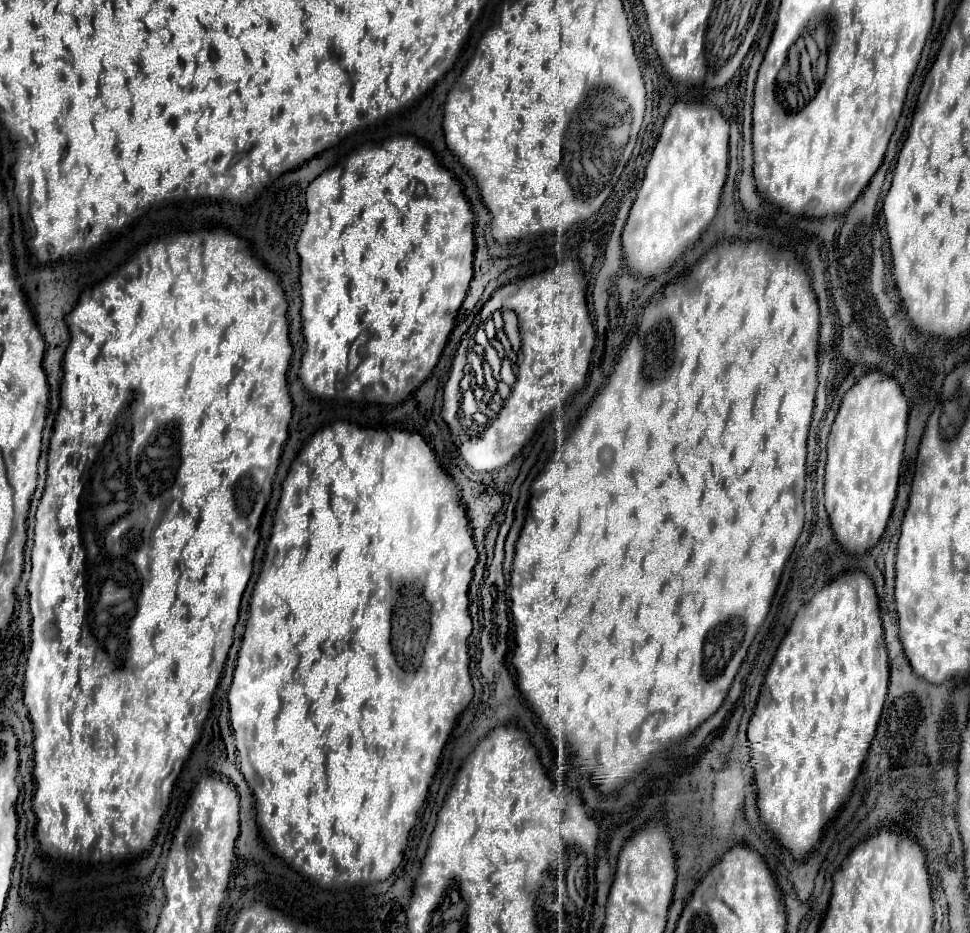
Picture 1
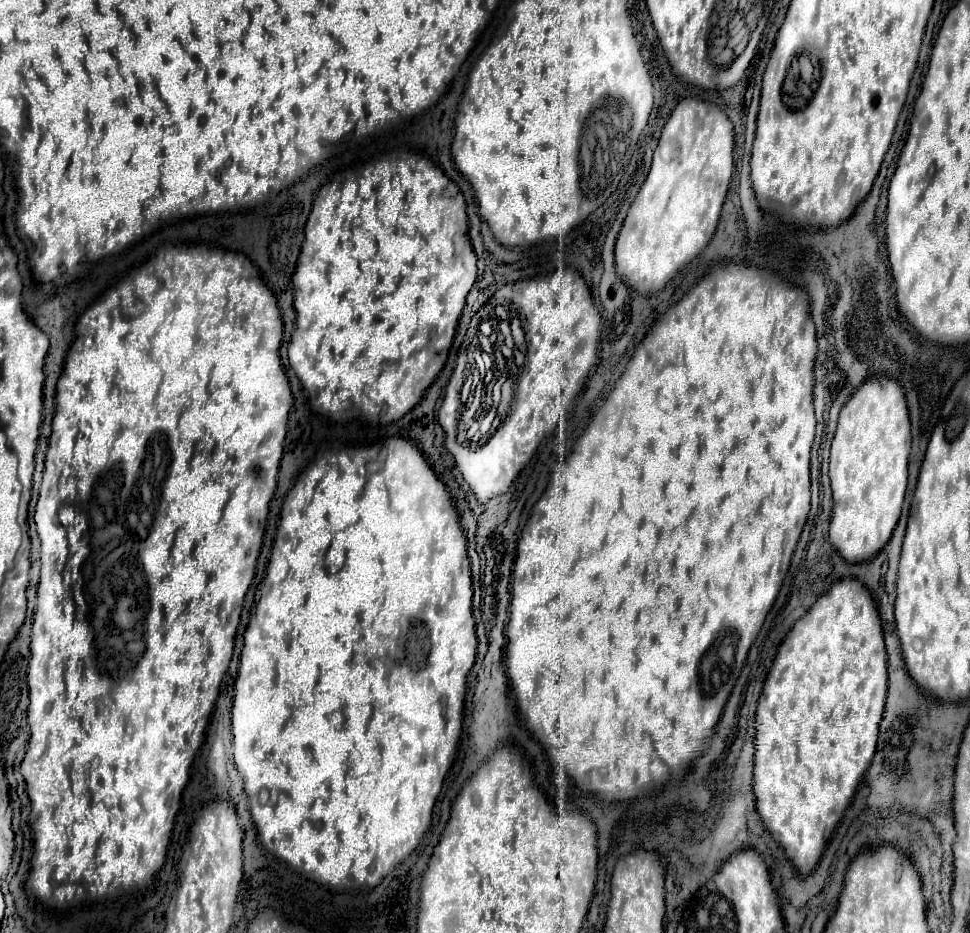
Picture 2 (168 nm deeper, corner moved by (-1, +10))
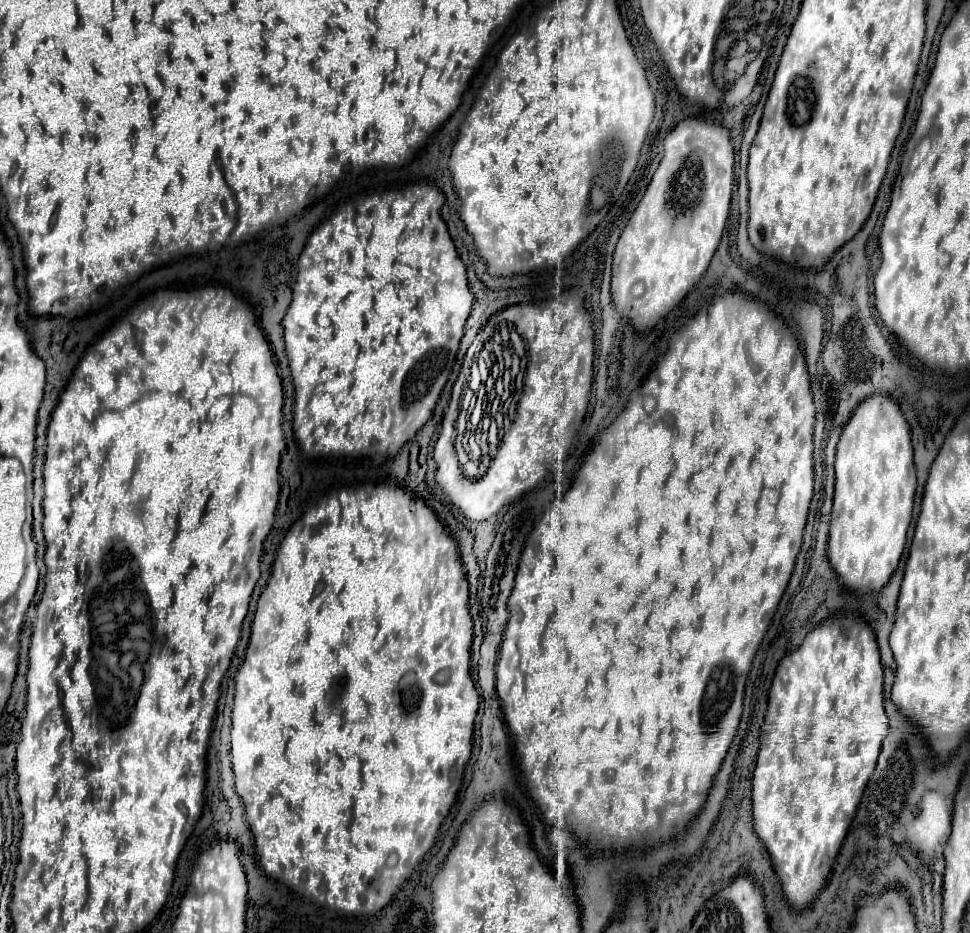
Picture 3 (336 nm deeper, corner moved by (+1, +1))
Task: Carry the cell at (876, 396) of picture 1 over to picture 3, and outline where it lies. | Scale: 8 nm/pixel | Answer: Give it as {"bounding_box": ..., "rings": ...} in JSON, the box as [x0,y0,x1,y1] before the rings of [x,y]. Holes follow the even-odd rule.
{"bounding_box":[829,396,915,592],"rings":[[[889,396],[865,398],[845,424],[835,454],[829,562],[849,590],[879,592],[889,582],[905,548],[915,484],[911,434],[903,412]]]}

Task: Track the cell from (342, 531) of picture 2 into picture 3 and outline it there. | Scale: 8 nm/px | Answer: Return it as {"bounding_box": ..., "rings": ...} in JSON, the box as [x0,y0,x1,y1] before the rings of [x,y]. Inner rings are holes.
{"bounding_box":[231,480,479,916],"rings":[[[391,480],[391,482],[383,482],[383,484],[367,484],[367,486],[357,486],[357,488],[345,488],[345,490],[331,490],[327,494],[323,494],[321,498],[317,498],[313,502],[313,508],[307,508],[303,512],[303,516],[295,522],[295,532],[287,532],[285,538],[281,540],[281,546],[277,550],[275,562],[273,562],[273,572],[271,578],[261,594],[261,600],[257,604],[257,612],[255,612],[255,620],[251,626],[251,640],[249,640],[249,648],[245,654],[245,662],[237,672],[235,678],[235,704],[233,704],[233,726],[231,726],[231,760],[233,760],[233,772],[237,778],[237,794],[243,798],[245,806],[247,806],[247,820],[251,826],[251,834],[255,838],[255,848],[259,854],[259,862],[261,868],[275,878],[277,882],[285,884],[287,888],[311,898],[317,904],[323,904],[325,908],[335,908],[335,910],[343,910],[347,914],[353,916],[371,916],[377,914],[379,910],[383,910],[391,898],[393,898],[393,890],[397,888],[397,884],[401,886],[409,874],[413,872],[415,864],[419,864],[419,860],[429,852],[429,848],[433,846],[439,826],[443,822],[443,818],[449,814],[449,808],[455,802],[457,790],[461,786],[463,780],[463,770],[465,764],[471,756],[471,738],[473,738],[473,722],[479,710],[479,696],[475,694],[473,688],[473,680],[469,676],[469,658],[471,658],[471,642],[473,642],[473,620],[469,614],[469,582],[467,576],[463,572],[461,560],[459,560],[459,544],[455,542],[455,538],[445,530],[445,526],[439,522],[437,514],[433,510],[429,510],[425,506],[423,500],[413,498],[411,492],[407,492],[399,482]]]}

